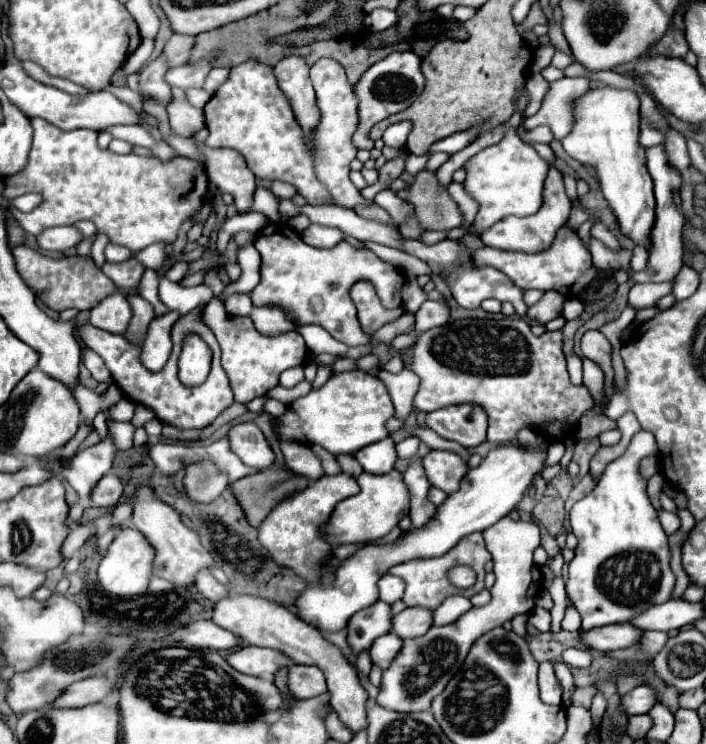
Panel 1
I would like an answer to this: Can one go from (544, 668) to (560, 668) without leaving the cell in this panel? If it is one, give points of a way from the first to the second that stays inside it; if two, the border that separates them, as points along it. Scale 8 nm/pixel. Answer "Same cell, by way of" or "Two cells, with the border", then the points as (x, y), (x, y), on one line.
Two cells, with the border (552, 662), (556, 678), (559, 680), (559, 683), (561, 683), (564, 689), (564, 693), (562, 696), (562, 706)

